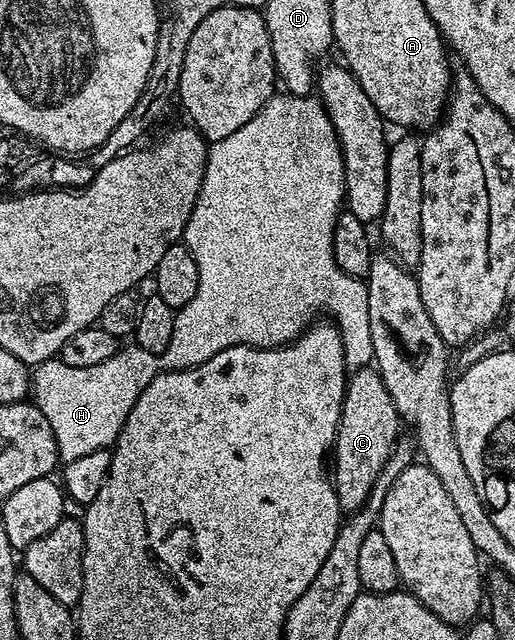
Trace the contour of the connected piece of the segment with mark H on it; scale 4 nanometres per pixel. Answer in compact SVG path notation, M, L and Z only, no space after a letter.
M276 94L270 100L267 100L265 106L261 106L261 110L257 110L257 114L253 114L253 118L249 118L249 122L245 122L245 126L241 126L241 130L233 130L233 134L229 134L229 138L216 140L208 147L201 190L197 194L197 202L193 206L191 217L185 226L181 241L189 250L189 254L193 254L193 262L197 262L197 274L199 275L197 294L193 298L193 302L185 302L185 306L176 311L175 321L173 322L173 338L169 338L167 349L155 355L138 346L130 346L131 348L123 346L113 354L113 358L109 358L97 366L81 366L80 368L65 366L65 362L61 362L58 358L52 358L34 365L30 395L33 397L34 405L49 420L53 437L56 438L56 450L60 461L76 460L82 456L93 454L102 448L110 449L129 418L129 410L133 410L137 398L141 398L141 390L145 390L145 386L149 386L149 382L159 371L176 372L182 368L201 366L201 362L209 362L209 358L213 358L213 354L221 354L221 350L229 350L238 344L248 344L254 348L279 348L283 344L290 344L291 341L297 339L301 333L312 326L316 319L314 316L318 312L328 312L332 316L328 317L339 329L348 369L365 368L374 361L373 338L369 334L367 285L364 281L345 274L333 258L333 230L339 213L345 204L343 195L345 166L343 165L343 152L339 148L339 139L335 133L335 127L329 118L329 114L323 109L322 100L318 98L288 98L286 95L283 95L284 97L282 95Z

